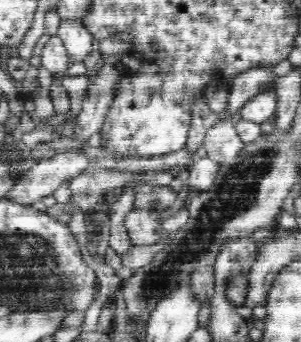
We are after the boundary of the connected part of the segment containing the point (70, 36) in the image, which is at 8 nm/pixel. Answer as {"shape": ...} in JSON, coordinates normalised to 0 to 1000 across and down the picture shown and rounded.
{"shape":[[[203,56],[186,102],[199,108],[249,181],[276,181],[302,158],[309,102],[262,61]]]}

